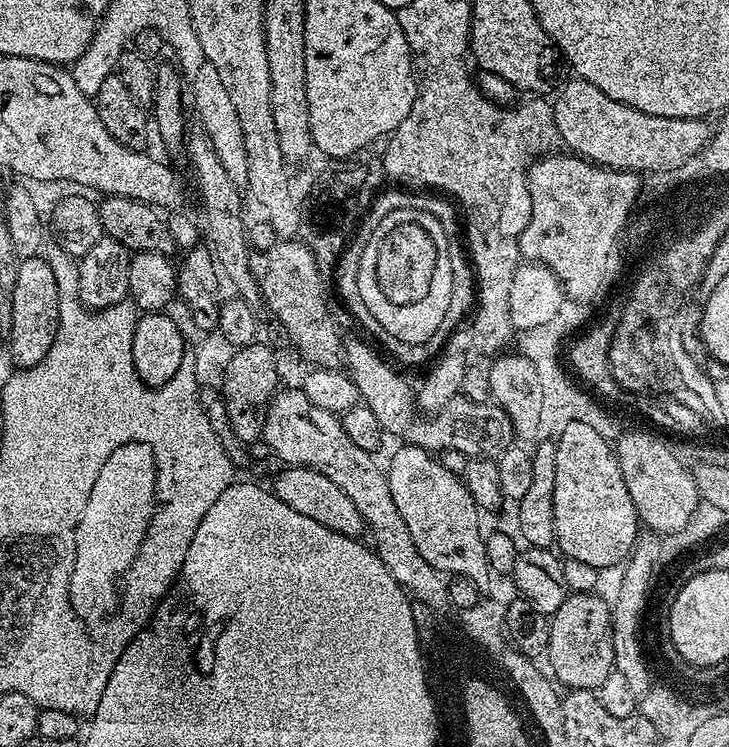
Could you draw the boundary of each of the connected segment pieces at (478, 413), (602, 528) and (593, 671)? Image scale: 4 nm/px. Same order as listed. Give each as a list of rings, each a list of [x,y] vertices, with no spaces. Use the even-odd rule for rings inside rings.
[[[352,340],[349,344],[347,341],[342,348],[342,360],[359,399],[370,410],[374,410],[374,415],[389,437],[397,436],[400,442],[425,448],[433,454],[457,452],[463,458],[496,458],[514,444],[510,418],[491,403],[479,404],[459,394],[439,412],[425,414],[417,407],[413,389],[408,389],[407,382],[387,364],[389,361],[371,343],[368,344],[360,340]]]
[[[570,422],[558,432],[558,438],[558,470],[554,470],[555,547],[569,560],[587,562],[599,569],[612,568],[630,555],[642,532],[630,490],[622,482],[622,470],[592,426]]]
[[[573,592],[562,602],[562,606],[551,617],[546,661],[552,667],[551,675],[557,681],[564,680],[565,689],[586,688],[598,690],[602,682],[614,670],[614,638],[612,618],[606,602],[596,592]]]

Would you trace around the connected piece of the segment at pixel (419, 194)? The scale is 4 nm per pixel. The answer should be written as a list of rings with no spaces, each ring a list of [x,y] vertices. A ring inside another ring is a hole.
[[[392,187],[396,188],[388,188],[385,192],[378,193],[377,196],[373,198],[372,205],[370,205],[369,208],[367,205],[366,211],[363,213],[354,235],[347,241],[346,247],[341,251],[339,259],[336,261],[334,280],[336,280],[336,292],[340,295],[340,300],[344,303],[345,310],[373,336],[371,339],[375,341],[389,357],[397,356],[404,364],[420,364],[427,358],[428,352],[437,351],[436,353],[439,353],[441,351],[439,348],[451,338],[452,331],[463,322],[464,315],[466,315],[466,320],[469,313],[473,311],[476,303],[474,269],[466,251],[465,237],[462,235],[462,220],[458,215],[457,205],[453,203],[451,199],[445,198],[440,194],[429,194],[424,190],[408,190],[412,192],[403,192],[403,190],[400,189],[403,187]],[[395,208],[417,208],[423,212],[429,212],[434,218],[438,218],[438,222],[442,226],[442,230],[448,239],[448,253],[450,254],[450,262],[452,263],[450,306],[446,310],[445,316],[442,317],[442,322],[438,325],[438,330],[434,330],[434,334],[425,344],[403,344],[402,342],[398,342],[398,338],[386,334],[386,330],[382,330],[378,318],[374,318],[374,314],[370,314],[370,310],[366,310],[366,302],[362,302],[362,294],[358,294],[358,262],[362,258],[362,250],[366,246],[366,242],[370,238],[374,226],[378,226],[378,222],[382,222],[382,218],[386,218],[386,214],[390,214],[390,210],[394,210]]]

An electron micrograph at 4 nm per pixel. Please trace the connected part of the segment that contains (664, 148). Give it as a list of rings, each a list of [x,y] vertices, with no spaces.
[[[572,78],[557,94],[552,109],[563,147],[569,153],[618,172],[638,174],[642,168],[672,169],[675,165],[681,165],[681,161],[687,160],[707,139],[708,129],[712,126],[704,118],[662,118],[634,110],[634,106],[626,106],[602,94],[598,86],[579,78]]]

